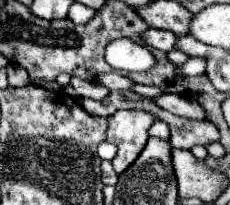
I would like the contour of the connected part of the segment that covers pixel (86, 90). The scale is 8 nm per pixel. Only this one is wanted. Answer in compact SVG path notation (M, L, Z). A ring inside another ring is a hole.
M71 76L70 84L76 89L78 96L91 98L94 100L102 100L108 96L108 90L104 87L96 87L93 82L88 82L79 77Z

